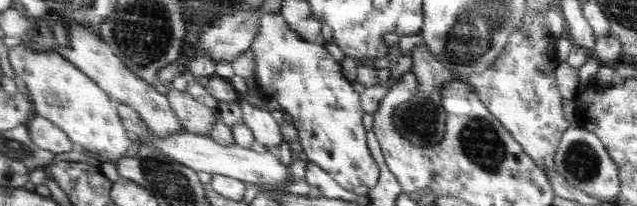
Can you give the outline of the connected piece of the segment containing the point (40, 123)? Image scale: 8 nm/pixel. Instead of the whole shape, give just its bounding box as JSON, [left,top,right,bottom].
[26,115,72,155]

